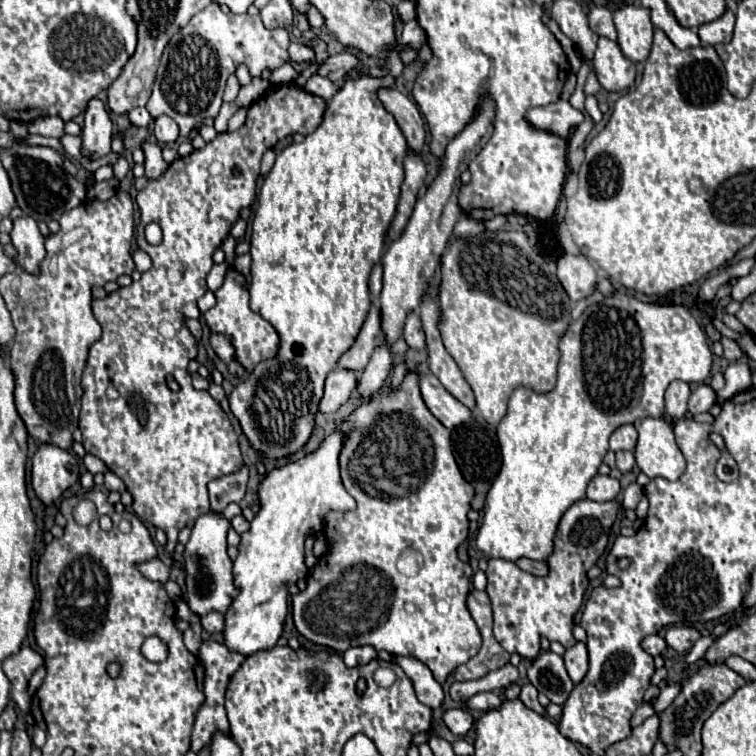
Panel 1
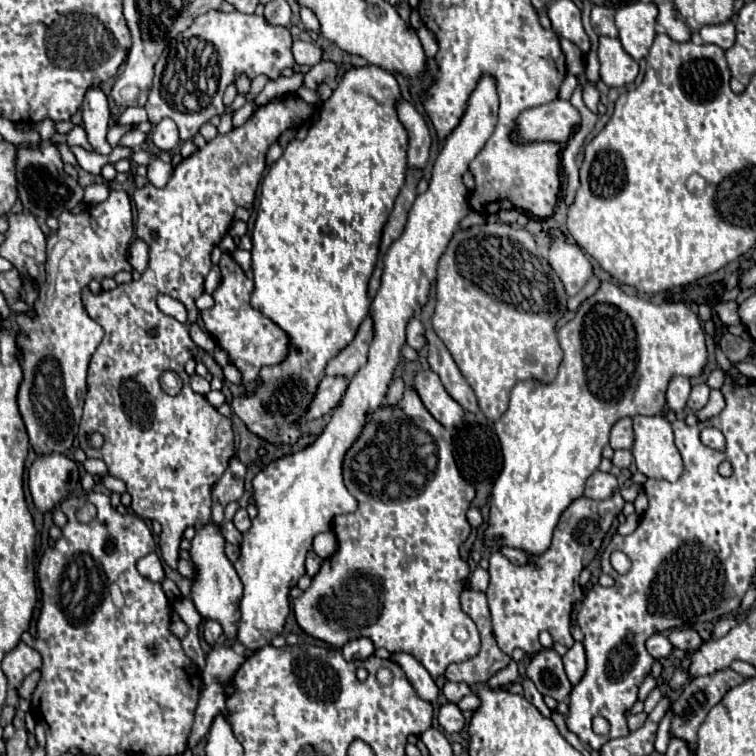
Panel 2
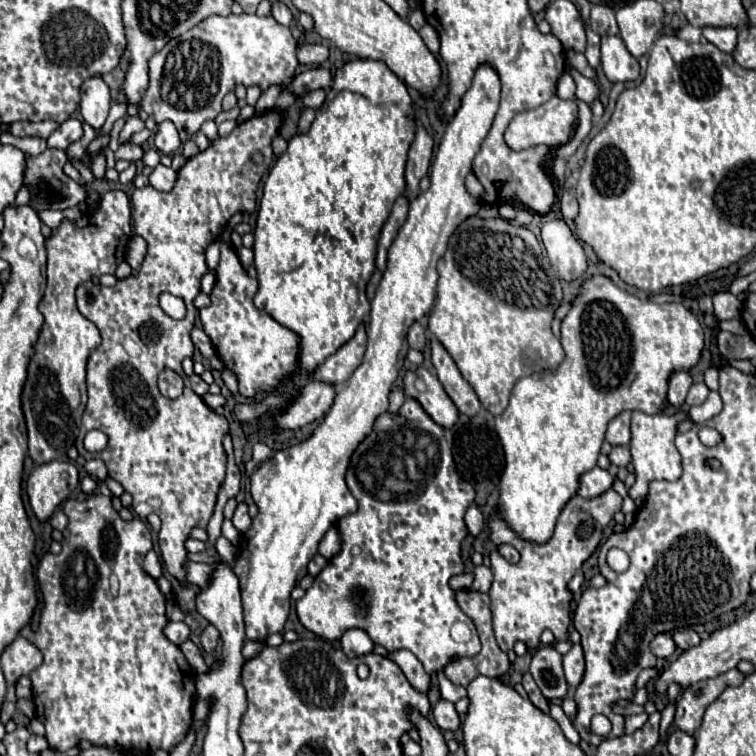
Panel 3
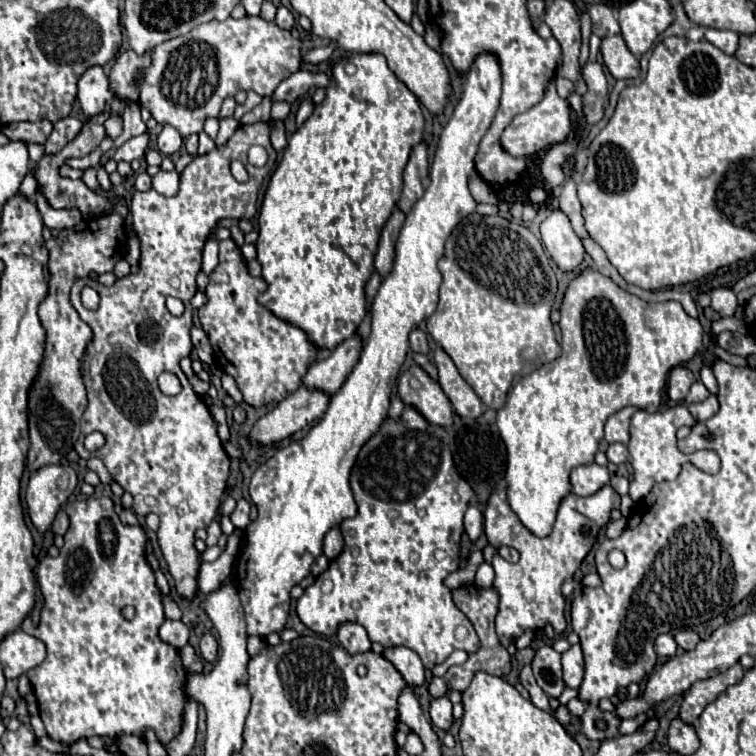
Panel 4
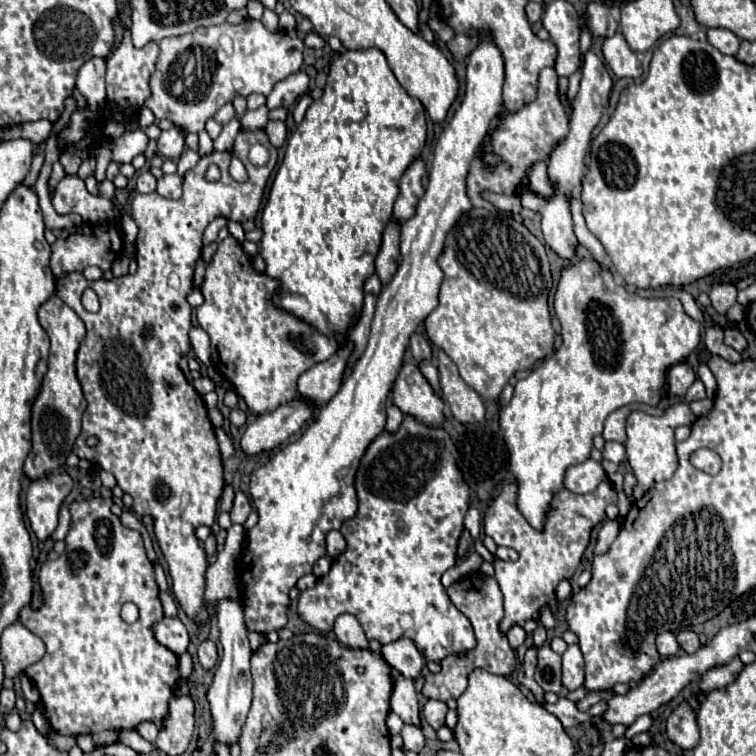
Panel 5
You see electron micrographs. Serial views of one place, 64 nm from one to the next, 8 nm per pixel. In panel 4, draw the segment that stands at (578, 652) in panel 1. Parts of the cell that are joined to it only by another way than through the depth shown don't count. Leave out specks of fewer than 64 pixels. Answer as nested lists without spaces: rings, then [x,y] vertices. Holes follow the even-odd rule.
[[[580,644],[570,646],[562,654],[562,668],[564,668],[564,682],[568,688],[580,688],[582,678],[584,678],[584,658]]]

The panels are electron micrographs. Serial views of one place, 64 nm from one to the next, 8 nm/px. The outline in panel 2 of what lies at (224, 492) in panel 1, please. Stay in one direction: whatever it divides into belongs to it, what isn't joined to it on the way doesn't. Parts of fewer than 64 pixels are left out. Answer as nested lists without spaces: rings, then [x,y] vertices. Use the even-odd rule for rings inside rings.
[[[232,458],[228,470],[218,480],[212,492],[212,524],[222,524],[224,506],[232,500],[238,500],[244,494],[244,474],[246,466],[238,458]]]

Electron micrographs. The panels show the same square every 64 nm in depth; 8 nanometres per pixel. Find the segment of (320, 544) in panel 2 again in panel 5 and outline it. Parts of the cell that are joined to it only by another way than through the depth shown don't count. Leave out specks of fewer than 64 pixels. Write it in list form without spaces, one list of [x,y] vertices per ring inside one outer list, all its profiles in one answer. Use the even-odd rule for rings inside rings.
[[[332,530],[326,536],[326,544],[328,544],[328,556],[330,558],[338,558],[346,550],[346,540],[338,530]]]

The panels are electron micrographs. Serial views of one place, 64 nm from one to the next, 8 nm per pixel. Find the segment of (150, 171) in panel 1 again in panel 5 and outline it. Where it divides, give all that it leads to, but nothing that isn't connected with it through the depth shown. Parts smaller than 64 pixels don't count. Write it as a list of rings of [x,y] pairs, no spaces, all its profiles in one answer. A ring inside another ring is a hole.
[[[164,174],[160,180],[158,180],[158,188],[156,192],[164,198],[178,198],[182,196],[182,178],[178,174]]]

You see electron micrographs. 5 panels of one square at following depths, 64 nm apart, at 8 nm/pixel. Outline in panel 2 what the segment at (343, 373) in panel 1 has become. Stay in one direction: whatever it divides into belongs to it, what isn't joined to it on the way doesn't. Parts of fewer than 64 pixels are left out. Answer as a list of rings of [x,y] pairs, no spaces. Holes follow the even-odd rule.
[[[324,376],[318,382],[318,392],[314,394],[314,400],[310,402],[310,408],[306,410],[306,416],[302,416],[302,420],[298,422],[310,422],[314,418],[320,418],[328,412],[334,410],[334,406],[338,404],[338,400],[342,398],[346,390],[346,380],[340,376]]]

